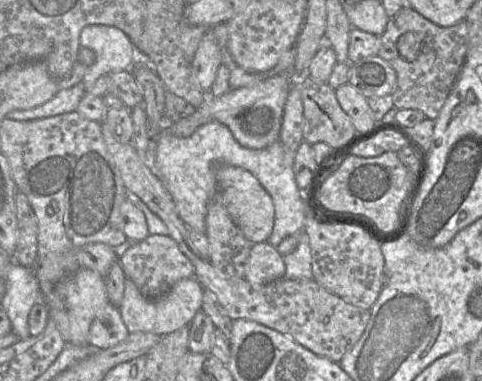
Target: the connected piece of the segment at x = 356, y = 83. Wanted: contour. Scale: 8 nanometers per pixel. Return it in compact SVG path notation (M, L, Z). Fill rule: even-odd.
M377 55L361 59L350 67L348 83L367 99L391 95L396 82L395 70Z

